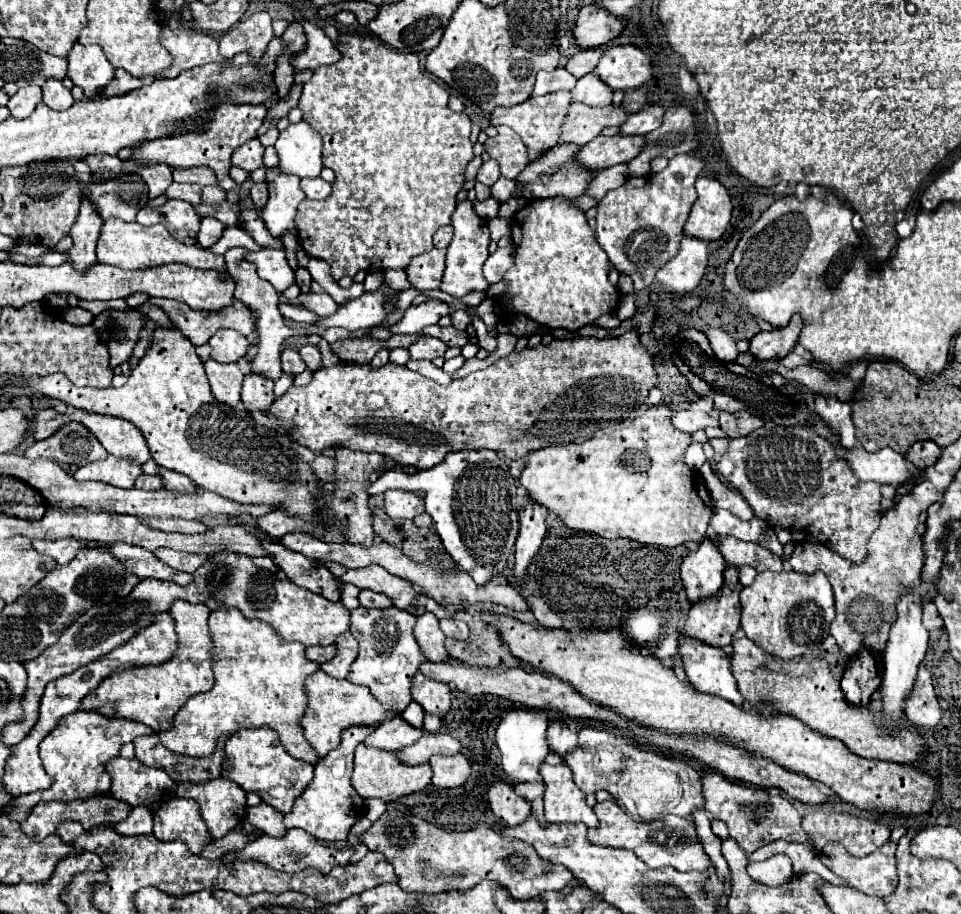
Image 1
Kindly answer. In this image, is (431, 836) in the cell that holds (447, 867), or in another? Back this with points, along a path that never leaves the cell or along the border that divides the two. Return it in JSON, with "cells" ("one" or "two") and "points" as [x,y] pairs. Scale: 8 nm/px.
{"cells":"one","points":[[444,856]]}

